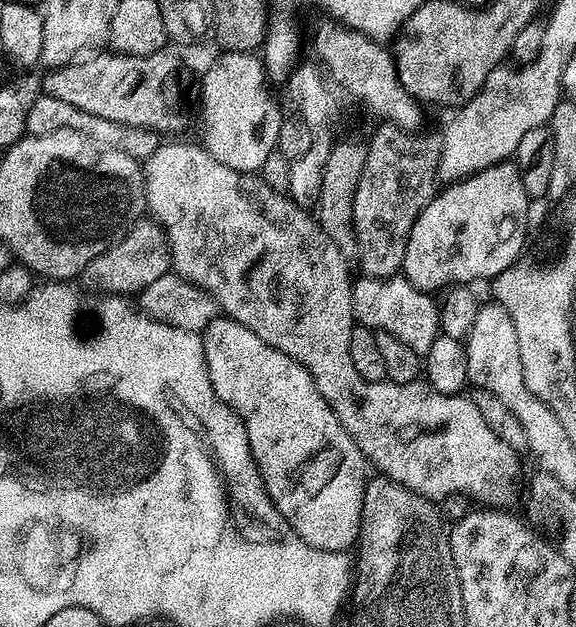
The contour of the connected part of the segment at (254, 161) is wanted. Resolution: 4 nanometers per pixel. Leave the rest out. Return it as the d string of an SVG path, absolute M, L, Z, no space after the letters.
M225 51L217 56L205 69L204 80L200 83L200 135L204 138L202 146L215 159L222 161L222 165L230 165L230 169L245 173L259 172L266 157L277 150L276 142L282 122L280 107L272 96L273 88L264 72L264 60L259 54L250 51Z

